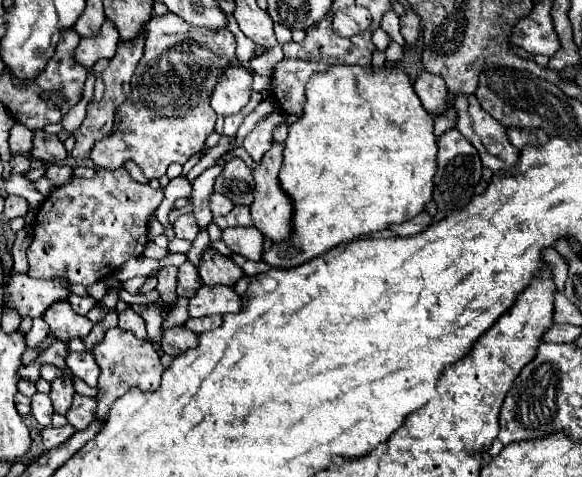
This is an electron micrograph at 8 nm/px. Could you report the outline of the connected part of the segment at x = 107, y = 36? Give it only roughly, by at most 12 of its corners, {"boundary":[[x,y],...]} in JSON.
{"boundary":[[105,20],[95,36],[83,38],[75,60],[91,68],[115,56],[119,32]]}

